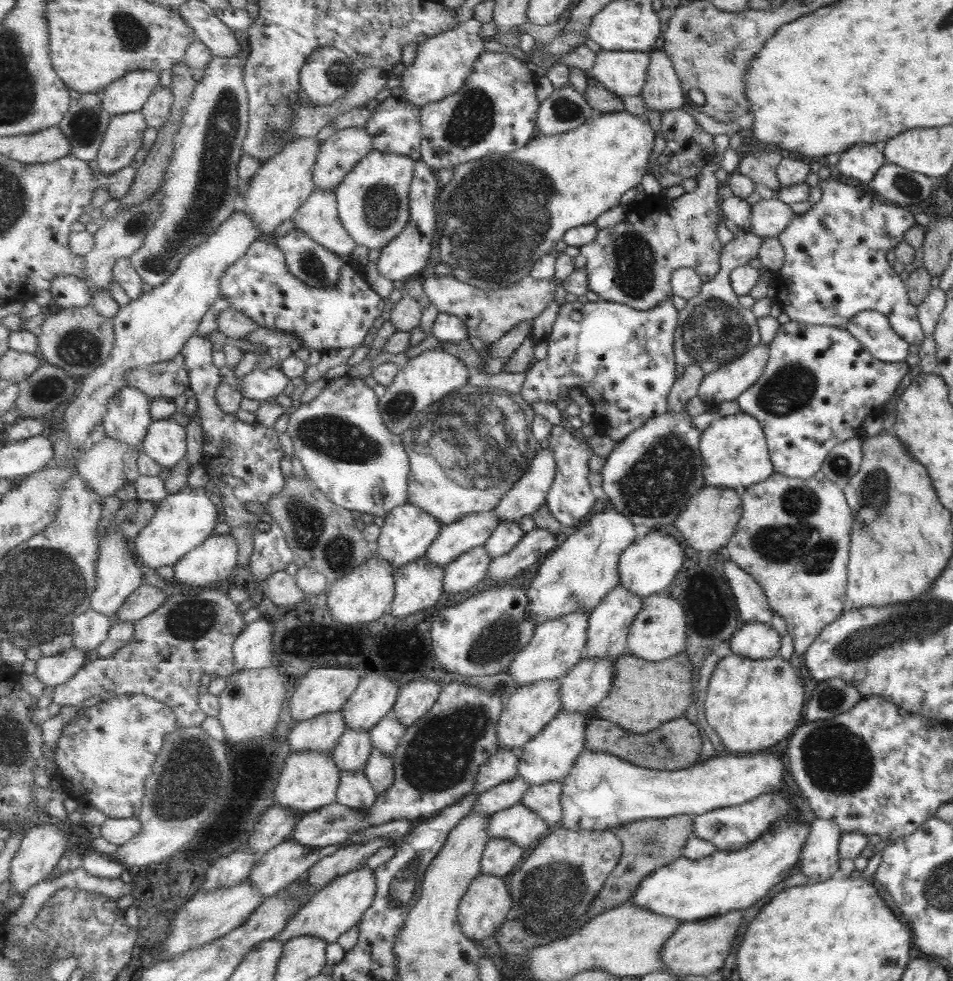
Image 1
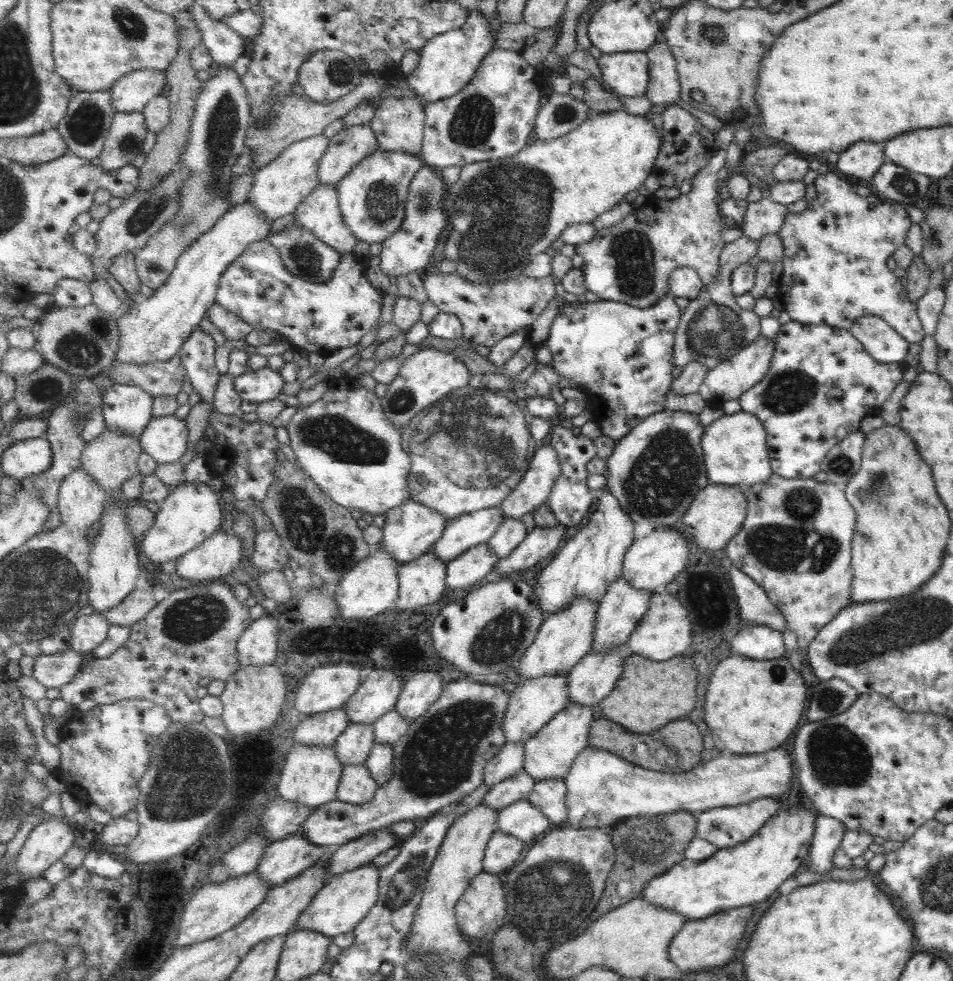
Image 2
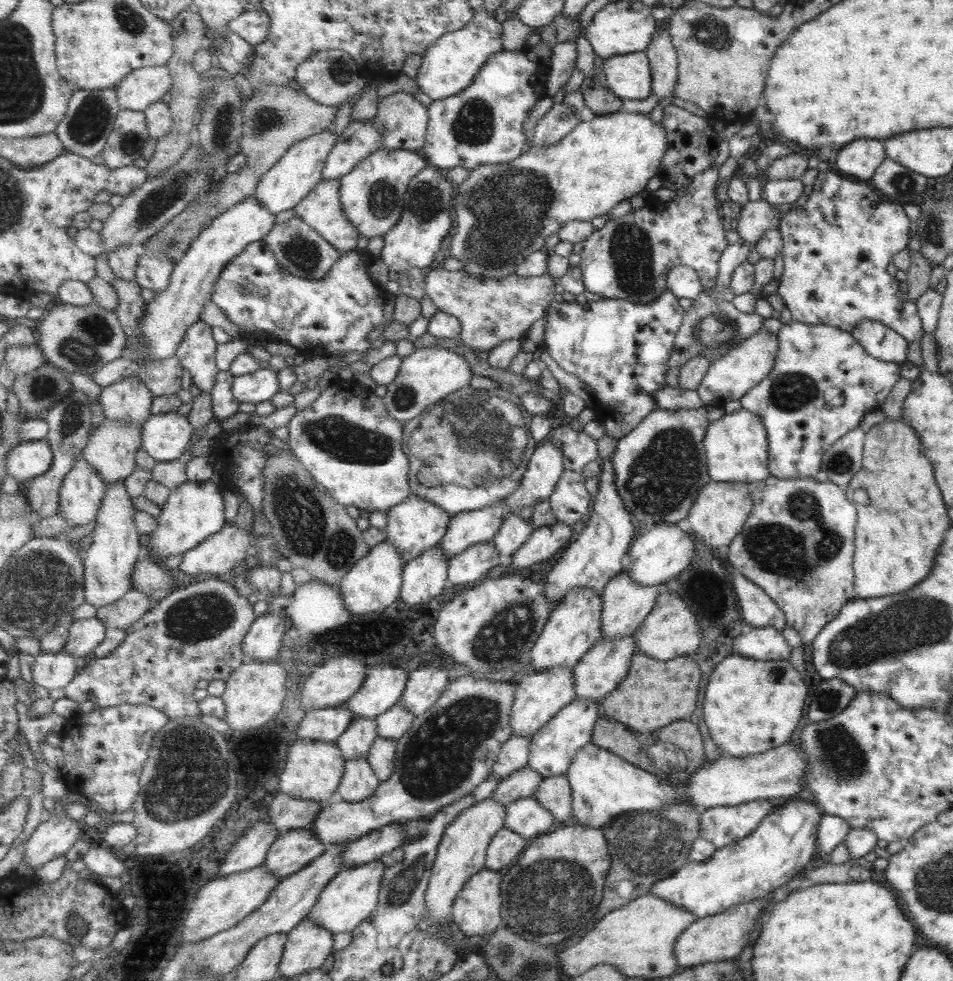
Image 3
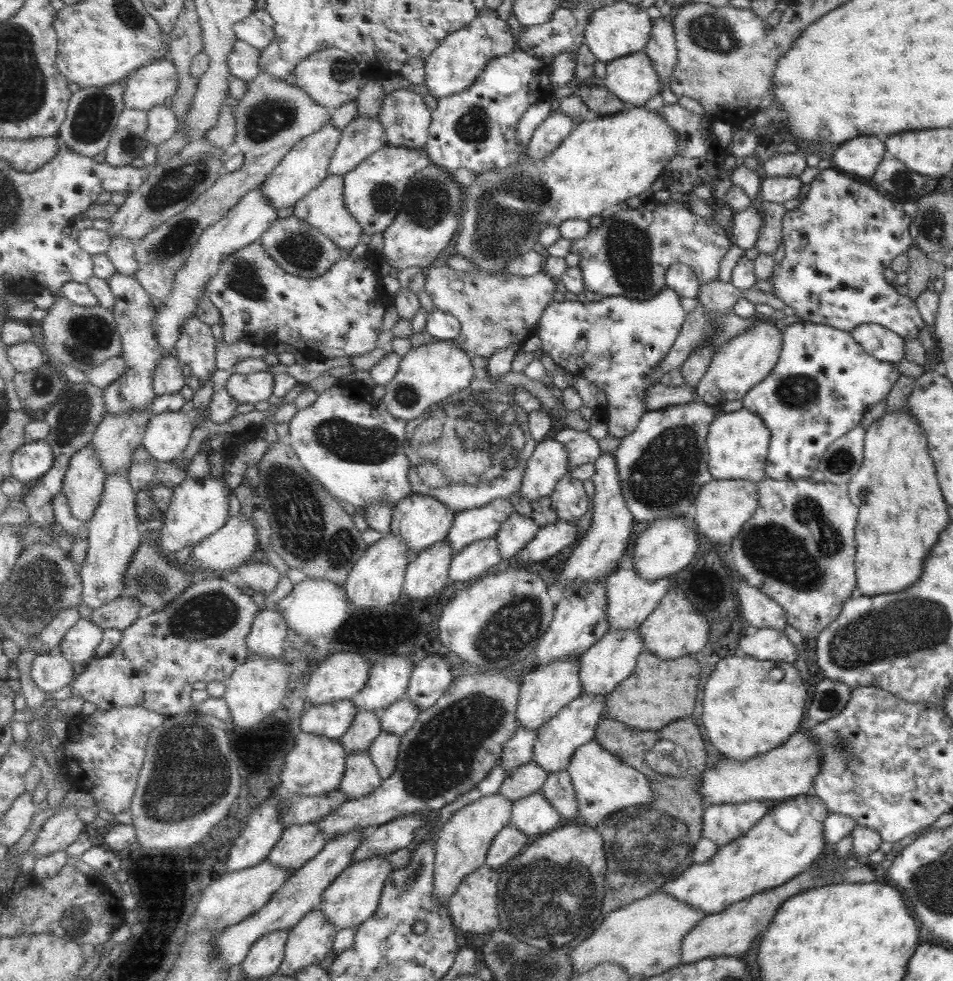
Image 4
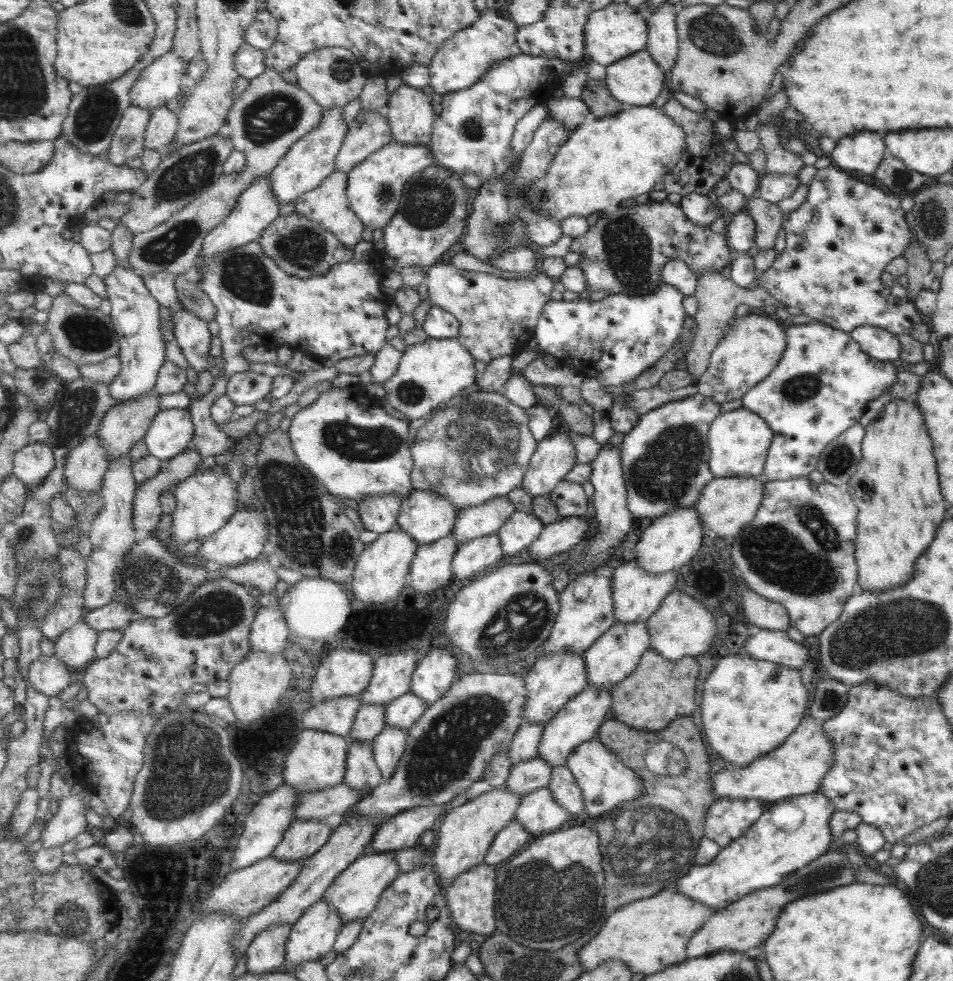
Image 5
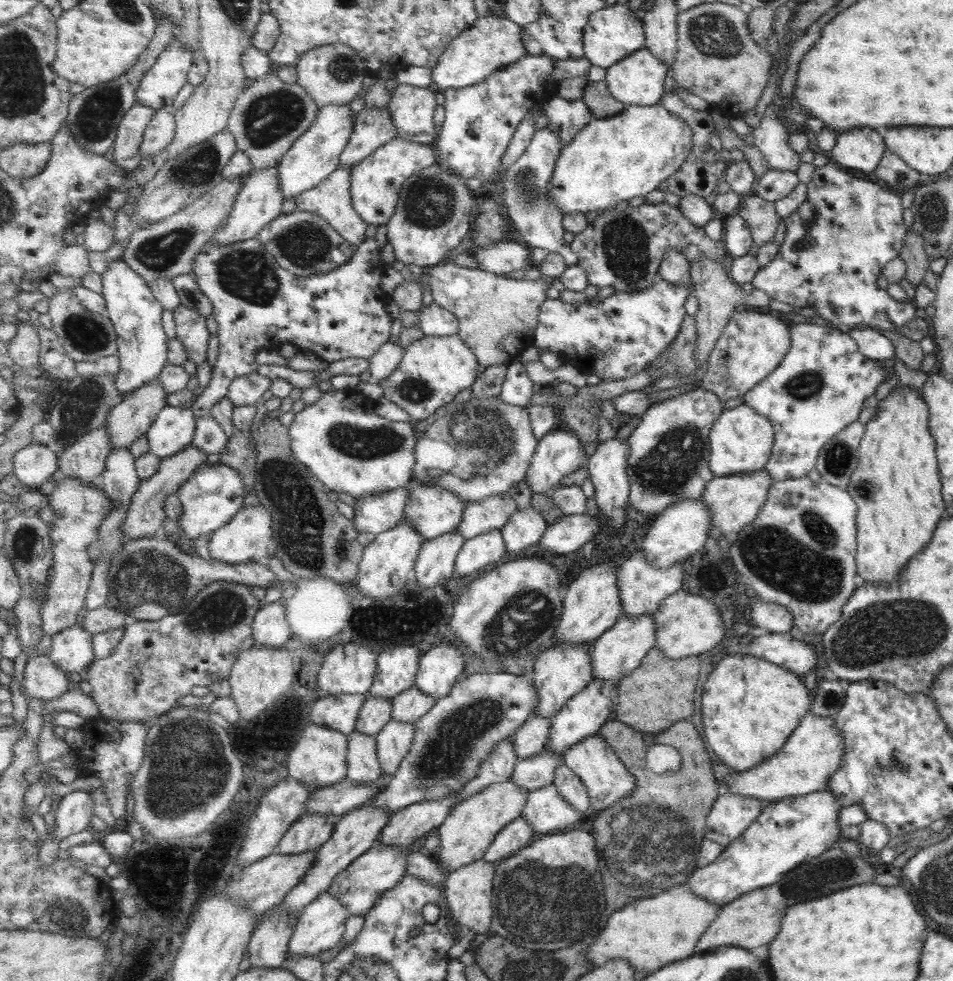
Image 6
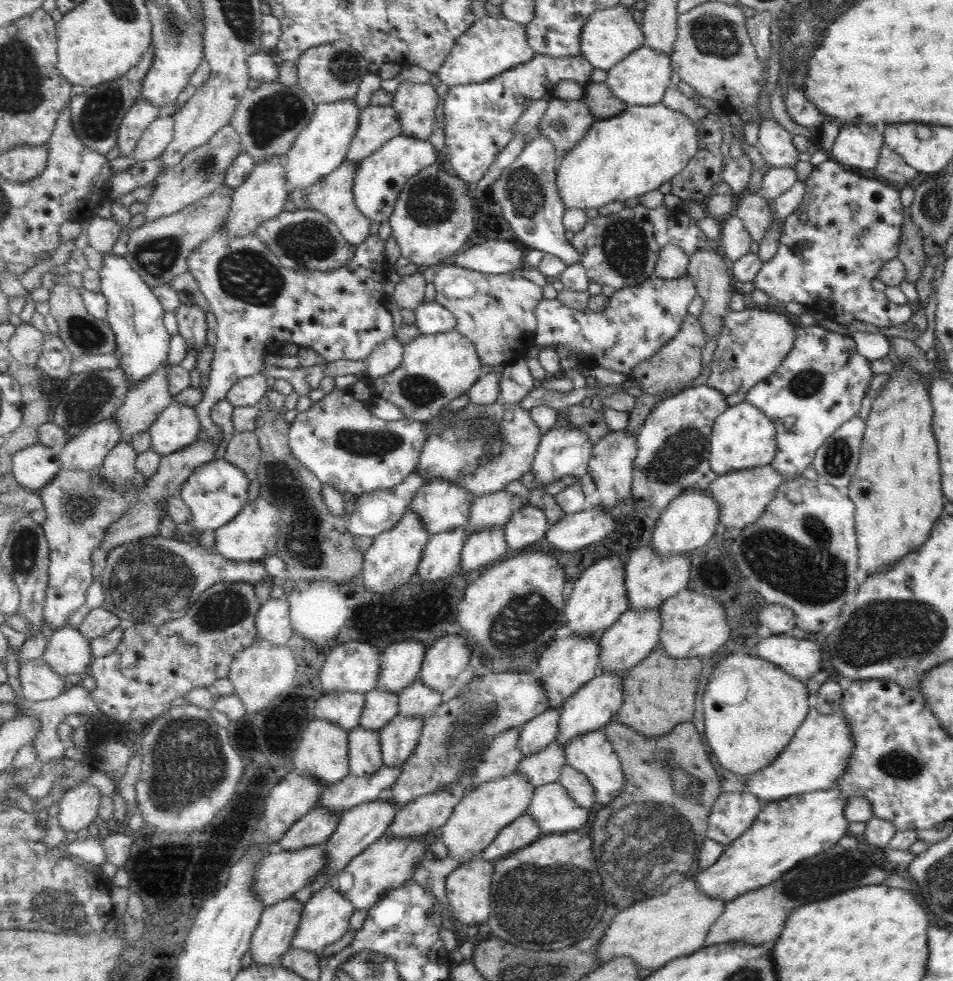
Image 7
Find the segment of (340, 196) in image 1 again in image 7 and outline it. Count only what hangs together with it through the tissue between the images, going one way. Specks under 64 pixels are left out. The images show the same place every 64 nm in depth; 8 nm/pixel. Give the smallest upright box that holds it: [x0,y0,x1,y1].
[354,134,443,223]

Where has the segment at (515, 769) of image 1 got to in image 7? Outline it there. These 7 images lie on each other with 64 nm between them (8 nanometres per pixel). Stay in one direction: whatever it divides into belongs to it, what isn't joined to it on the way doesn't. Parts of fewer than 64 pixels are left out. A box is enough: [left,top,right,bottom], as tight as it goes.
[520,709,560,757]

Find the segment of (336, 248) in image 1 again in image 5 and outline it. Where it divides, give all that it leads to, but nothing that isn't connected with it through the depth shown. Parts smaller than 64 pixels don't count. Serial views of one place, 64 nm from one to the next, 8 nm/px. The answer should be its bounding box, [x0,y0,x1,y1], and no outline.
[295,170,366,248]

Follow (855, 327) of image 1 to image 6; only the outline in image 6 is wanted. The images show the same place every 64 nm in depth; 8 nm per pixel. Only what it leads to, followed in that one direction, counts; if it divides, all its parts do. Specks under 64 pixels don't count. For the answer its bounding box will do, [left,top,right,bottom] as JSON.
[846,328,894,361]

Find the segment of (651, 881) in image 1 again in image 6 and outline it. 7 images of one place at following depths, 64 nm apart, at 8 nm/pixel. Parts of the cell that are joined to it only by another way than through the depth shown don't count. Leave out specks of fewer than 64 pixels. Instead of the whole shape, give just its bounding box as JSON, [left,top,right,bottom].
[685,788,840,908]

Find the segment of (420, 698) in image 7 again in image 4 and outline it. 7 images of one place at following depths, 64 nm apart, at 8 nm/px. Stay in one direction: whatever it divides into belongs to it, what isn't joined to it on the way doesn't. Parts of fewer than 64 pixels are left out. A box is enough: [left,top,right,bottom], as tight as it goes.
[380,696,420,737]

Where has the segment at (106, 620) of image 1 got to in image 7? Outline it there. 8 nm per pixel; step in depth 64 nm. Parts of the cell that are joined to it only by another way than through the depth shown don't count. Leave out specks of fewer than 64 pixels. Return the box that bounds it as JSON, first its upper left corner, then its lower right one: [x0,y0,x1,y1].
[42,625,95,677]

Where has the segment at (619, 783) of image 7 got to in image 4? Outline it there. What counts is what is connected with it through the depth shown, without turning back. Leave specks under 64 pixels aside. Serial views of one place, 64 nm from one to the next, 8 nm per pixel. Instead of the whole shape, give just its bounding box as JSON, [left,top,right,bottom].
[568,740,659,827]

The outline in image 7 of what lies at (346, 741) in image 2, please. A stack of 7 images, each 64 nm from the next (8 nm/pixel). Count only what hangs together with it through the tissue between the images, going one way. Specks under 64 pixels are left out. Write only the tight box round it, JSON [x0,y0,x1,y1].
[361,688,400,731]

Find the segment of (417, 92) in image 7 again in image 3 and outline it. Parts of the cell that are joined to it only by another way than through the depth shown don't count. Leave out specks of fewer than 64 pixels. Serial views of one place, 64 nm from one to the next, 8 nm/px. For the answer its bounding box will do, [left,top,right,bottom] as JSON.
[373,92,429,153]

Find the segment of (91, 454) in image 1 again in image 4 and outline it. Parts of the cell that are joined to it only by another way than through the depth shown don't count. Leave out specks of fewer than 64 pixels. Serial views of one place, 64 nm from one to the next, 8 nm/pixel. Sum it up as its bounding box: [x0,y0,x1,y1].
[90,409,152,476]

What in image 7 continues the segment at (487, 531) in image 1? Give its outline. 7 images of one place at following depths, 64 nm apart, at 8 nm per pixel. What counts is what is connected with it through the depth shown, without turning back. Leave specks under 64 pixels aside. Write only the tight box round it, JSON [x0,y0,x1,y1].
[465,490,523,536]

